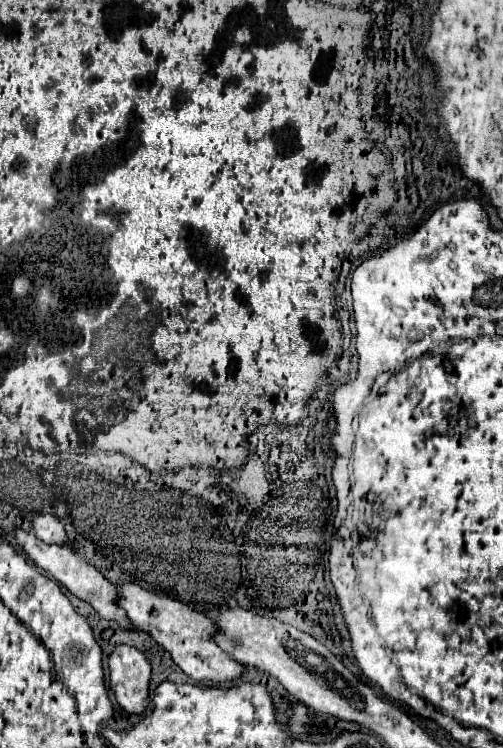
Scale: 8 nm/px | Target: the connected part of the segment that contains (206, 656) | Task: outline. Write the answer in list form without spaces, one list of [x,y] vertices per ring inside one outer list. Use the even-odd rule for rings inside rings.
[[[122,583],[116,585],[120,589],[120,607],[128,613],[132,625],[144,629],[146,633],[152,635],[152,639],[162,645],[174,659],[174,663],[190,677],[196,681],[234,681],[240,679],[244,673],[244,665],[238,663],[232,655],[228,655],[218,643],[216,643],[216,633],[220,627],[216,625],[214,619],[206,617],[200,611],[190,609],[188,605],[162,597],[150,591],[144,591],[142,587],[134,583]]]

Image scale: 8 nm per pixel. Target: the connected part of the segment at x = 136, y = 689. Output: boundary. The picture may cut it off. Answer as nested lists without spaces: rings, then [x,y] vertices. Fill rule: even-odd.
[[[118,645],[110,655],[110,689],[118,705],[130,715],[140,715],[148,707],[150,663],[142,651]]]

